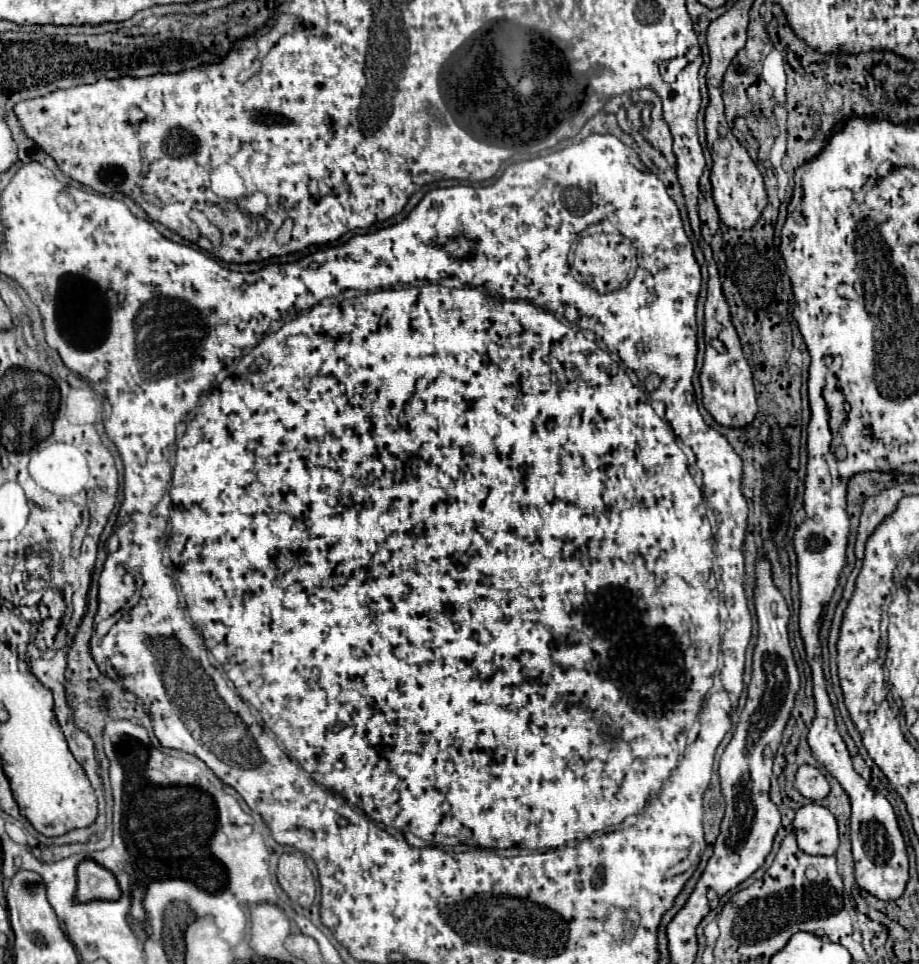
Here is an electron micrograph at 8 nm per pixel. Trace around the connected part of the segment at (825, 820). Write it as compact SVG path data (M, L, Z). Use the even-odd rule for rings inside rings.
M804 805L794 817L794 835L806 855L834 855L838 849L838 827L834 815L822 805Z

